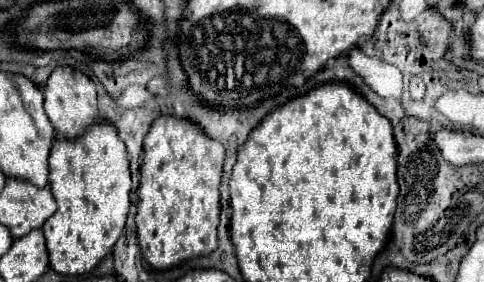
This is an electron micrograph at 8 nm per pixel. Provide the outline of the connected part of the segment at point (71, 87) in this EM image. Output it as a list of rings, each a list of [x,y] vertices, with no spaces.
[[[56,67],[52,71],[52,75],[48,77],[48,83],[46,83],[46,89],[44,89],[44,99],[46,99],[44,101],[44,111],[50,119],[50,123],[54,125],[56,133],[62,135],[62,137],[78,137],[98,117],[94,81],[86,73],[82,73],[80,69]]]

